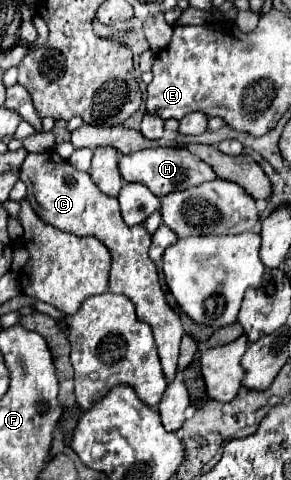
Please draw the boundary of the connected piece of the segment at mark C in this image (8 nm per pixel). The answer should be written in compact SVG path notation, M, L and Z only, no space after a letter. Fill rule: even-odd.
M55 150L29 154L21 164L21 182L27 186L29 204L43 222L77 236L93 236L109 248L111 252L109 290L127 296L135 304L137 318L153 328L155 344L163 366L163 376L167 382L173 380L177 374L177 356L183 328L179 316L165 302L155 262L147 254L151 246L151 236L145 230L145 226L143 224L127 226L119 214L117 198L103 194L93 184L87 172L77 172L67 160L61 160L61 156Z

